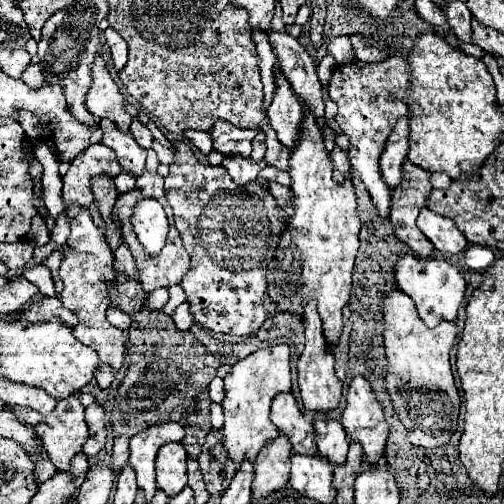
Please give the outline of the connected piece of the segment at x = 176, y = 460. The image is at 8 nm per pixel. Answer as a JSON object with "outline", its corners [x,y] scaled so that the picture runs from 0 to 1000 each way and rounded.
{"outline":[[[357,877],[321,885],[310,913],[310,956],[329,984],[349,984],[369,968],[369,893]]]}

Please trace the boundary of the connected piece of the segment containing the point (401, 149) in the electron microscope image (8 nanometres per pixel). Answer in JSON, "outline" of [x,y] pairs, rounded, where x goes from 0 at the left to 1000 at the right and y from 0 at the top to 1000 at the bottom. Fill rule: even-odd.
{"outline":[[[810,234],[794,238],[774,262],[754,310],[754,341],[762,361],[782,377],[794,369],[794,341],[810,302]]]}

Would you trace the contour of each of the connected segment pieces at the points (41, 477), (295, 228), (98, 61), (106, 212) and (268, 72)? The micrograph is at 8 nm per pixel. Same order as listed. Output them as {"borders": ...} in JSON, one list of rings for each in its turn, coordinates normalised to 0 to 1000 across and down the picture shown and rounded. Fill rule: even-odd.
{"borders":[[[[83,893],[75,901],[75,921],[71,921],[71,956],[87,956],[91,948],[103,948],[107,937],[111,937],[111,929],[99,921],[95,901]]],[[[607,218],[603,266],[575,310],[579,401],[583,429],[571,437],[567,460],[556,468],[544,516],[532,524],[532,587],[556,619],[575,619],[599,631],[611,595],[631,599],[643,671],[651,687],[671,683],[679,659],[679,611],[698,587],[698,532],[710,500],[714,433],[706,425],[706,385],[694,361],[690,302],[667,294],[659,306],[635,282],[635,254]],[[663,341],[687,349],[683,365],[663,357]]],[[[190,111],[183,123],[183,171],[171,187],[167,206],[187,234],[214,234],[230,242],[234,258],[258,258],[258,226],[246,218],[250,198],[238,187],[238,175],[226,163],[226,155],[218,151],[202,111]]],[[[210,345],[187,349],[183,353],[183,381],[187,381],[190,405],[194,405],[194,421],[210,444],[210,456],[214,456],[214,444],[222,444],[218,421],[222,421],[222,409],[230,405],[230,393],[234,393],[226,357],[218,357]]],[[[504,60],[504,83],[512,95],[516,111],[516,147],[520,147],[520,167],[524,167],[524,218],[540,202],[540,187],[548,179],[548,107],[532,83],[532,71],[516,60]]]]}

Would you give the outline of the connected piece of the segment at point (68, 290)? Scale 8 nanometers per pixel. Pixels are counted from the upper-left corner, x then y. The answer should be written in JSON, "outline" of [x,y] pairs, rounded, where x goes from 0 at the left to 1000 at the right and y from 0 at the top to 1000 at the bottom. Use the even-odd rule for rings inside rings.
{"outline":[[[159,413],[159,421],[139,437],[139,468],[127,488],[127,516],[119,524],[119,548],[127,560],[123,603],[155,627],[155,643],[143,651],[147,667],[163,683],[194,698],[190,734],[202,726],[214,726],[230,742],[246,718],[250,671],[238,651],[222,647],[210,635],[210,611],[218,607],[218,575],[210,571],[210,563],[230,556],[222,540],[222,520],[226,520],[226,504],[214,492],[198,452],[187,444],[179,417]]]}

